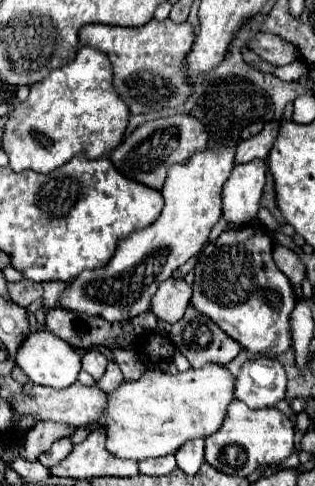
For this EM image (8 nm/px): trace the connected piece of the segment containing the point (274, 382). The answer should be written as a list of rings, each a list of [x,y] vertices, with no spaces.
[[[261,356],[247,360],[235,378],[235,398],[249,408],[275,406],[285,398],[287,376],[279,360]]]

